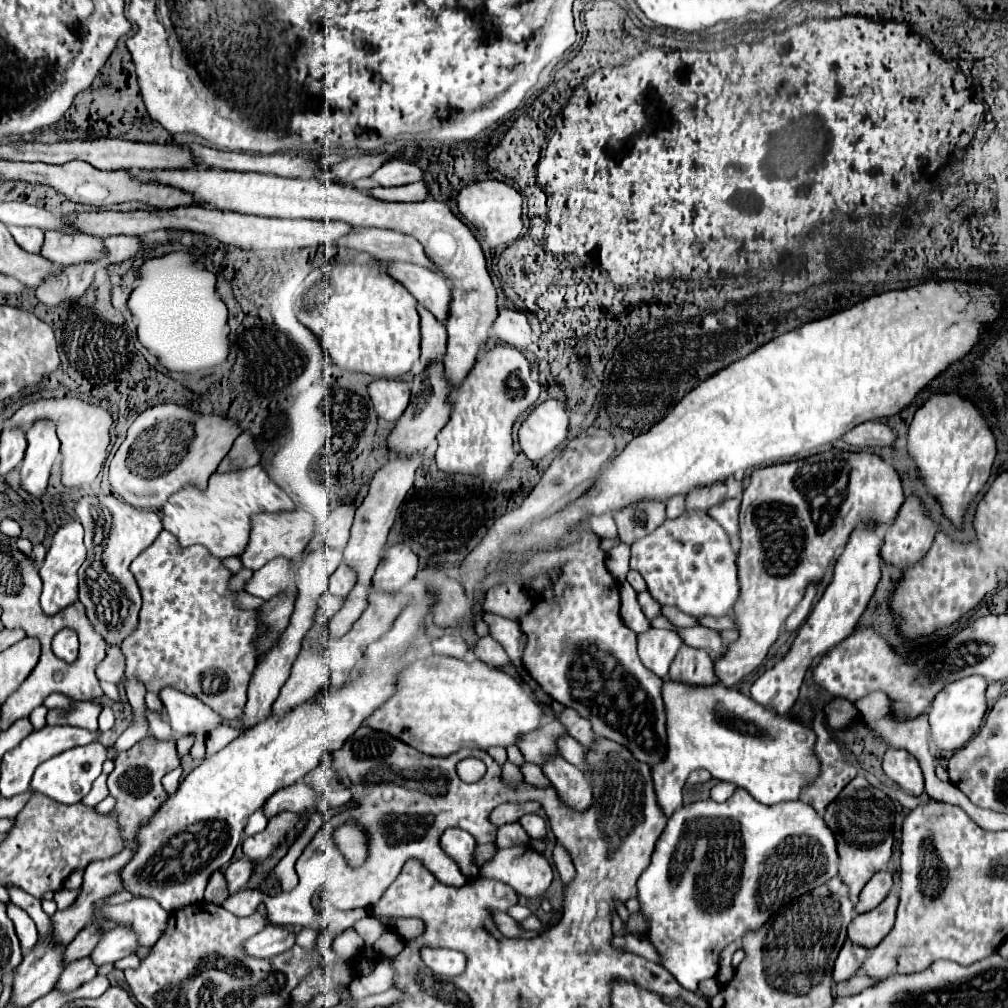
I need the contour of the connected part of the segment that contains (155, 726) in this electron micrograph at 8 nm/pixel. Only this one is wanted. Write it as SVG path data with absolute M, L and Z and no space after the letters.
M147 711L147 721L149 721L149 733L153 733L157 739L177 739L177 735L171 731L169 723L165 723L161 717L153 715Z

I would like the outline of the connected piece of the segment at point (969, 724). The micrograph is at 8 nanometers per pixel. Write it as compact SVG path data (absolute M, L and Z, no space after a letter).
M973 675L973 677L965 677L949 683L945 691L941 691L933 699L931 711L929 711L929 725L931 725L931 739L939 749L945 749L945 751L961 749L977 733L977 729L981 727L983 715L987 711L985 689L987 689L987 681L979 675Z

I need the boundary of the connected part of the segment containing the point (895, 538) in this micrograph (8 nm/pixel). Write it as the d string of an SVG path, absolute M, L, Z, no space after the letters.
M917 497L905 499L901 513L885 531L881 559L897 569L909 569L929 551L937 525L923 515Z

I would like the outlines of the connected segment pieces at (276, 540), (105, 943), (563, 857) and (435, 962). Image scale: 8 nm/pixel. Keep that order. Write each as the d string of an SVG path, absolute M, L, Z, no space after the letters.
M285 511L285 513L257 513L251 519L251 537L249 545L243 553L243 565L249 569L261 569L265 563L277 557L293 559L295 555L303 553L309 541L315 537L315 521L305 511Z
M113 927L103 935L99 945L91 953L91 959L97 965L115 963L127 955L135 955L137 949L137 937L133 935L133 931L129 931L129 927Z
M557 845L557 847L555 847L555 851L553 851L553 861L555 861L557 869L559 869L559 875L561 875L563 885L565 885L565 883L569 883L569 881L571 881L571 877L575 875L575 873L573 873L573 863L571 863L571 859L569 859L567 851L565 851L561 845Z
M431 947L421 949L421 959L437 975L461 975L467 963L465 955L461 955L459 951L431 949Z

